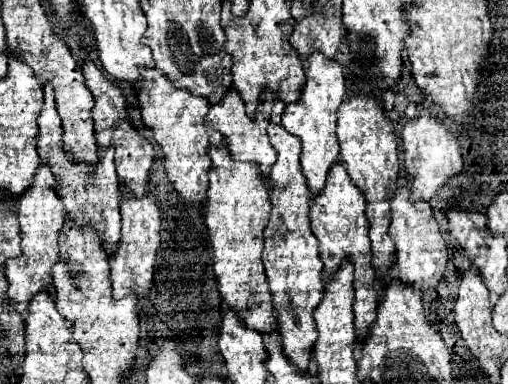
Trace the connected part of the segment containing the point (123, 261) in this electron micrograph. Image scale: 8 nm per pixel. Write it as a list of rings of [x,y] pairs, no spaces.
[[[123,191],[121,221],[123,221],[123,227],[121,227],[119,249],[115,249],[115,257],[109,257],[113,297],[121,299],[129,293],[137,293],[143,301],[143,309],[147,309],[145,297],[153,281],[155,253],[159,249],[159,207],[149,193],[145,193],[143,197],[135,197],[131,191]]]

